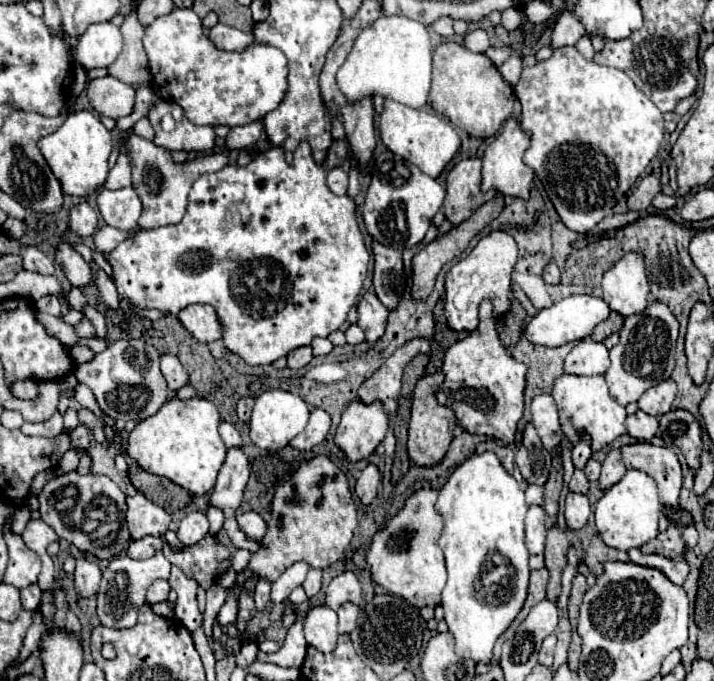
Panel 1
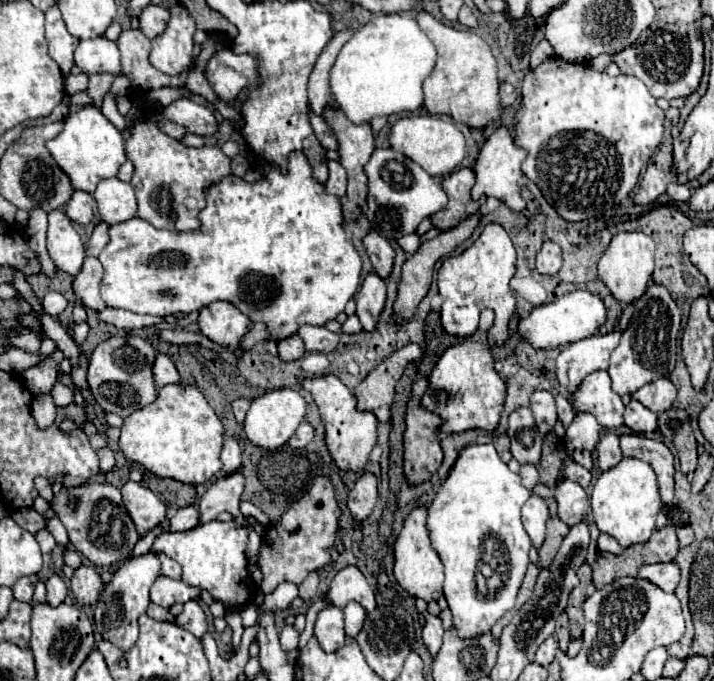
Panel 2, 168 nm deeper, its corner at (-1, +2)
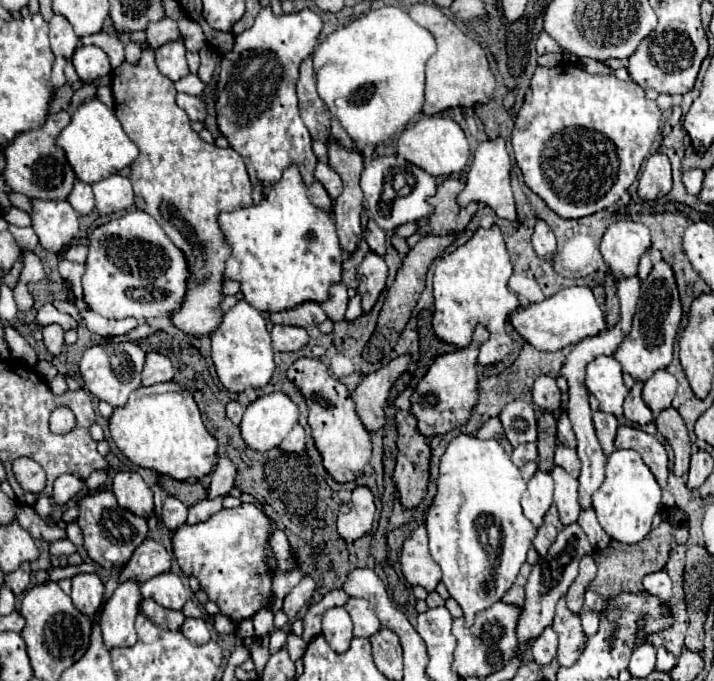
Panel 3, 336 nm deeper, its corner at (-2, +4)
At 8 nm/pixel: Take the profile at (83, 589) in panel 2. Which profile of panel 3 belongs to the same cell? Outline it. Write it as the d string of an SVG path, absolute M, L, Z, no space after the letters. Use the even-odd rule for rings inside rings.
M83 573L83 575L75 575L73 577L73 591L71 591L71 599L73 605L83 613L83 615L95 615L95 611L99 609L101 601L103 601L103 583L97 575L91 573Z

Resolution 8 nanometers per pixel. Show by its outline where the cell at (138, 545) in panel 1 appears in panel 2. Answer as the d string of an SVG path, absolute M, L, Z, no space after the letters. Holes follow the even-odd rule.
M210 521L182 533L162 533L154 539L152 553L166 553L180 563L184 575L182 581L192 587L206 589L226 609L240 609L256 599L256 583L248 573L246 561L248 527L238 527L236 521Z

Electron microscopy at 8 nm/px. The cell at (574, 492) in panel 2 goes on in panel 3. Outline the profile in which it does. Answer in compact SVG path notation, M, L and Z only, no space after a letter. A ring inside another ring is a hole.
M555 467L551 471L551 477L555 481L555 505L559 509L559 517L563 525L575 523L579 513L581 513L581 503L579 503L579 481L571 477L567 471L561 467Z

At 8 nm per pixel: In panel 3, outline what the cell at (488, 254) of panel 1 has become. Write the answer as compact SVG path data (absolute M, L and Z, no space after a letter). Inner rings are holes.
M497 225L489 229L477 229L475 235L453 253L445 253L433 277L433 295L435 295L435 311L433 311L433 331L441 341L453 343L457 347L467 347L471 343L471 335L477 323L483 323L491 337L481 345L479 365L489 365L501 361L511 353L513 341L505 331L507 317L519 309L519 299L507 287L509 277L513 275L509 253L503 241L503 235Z

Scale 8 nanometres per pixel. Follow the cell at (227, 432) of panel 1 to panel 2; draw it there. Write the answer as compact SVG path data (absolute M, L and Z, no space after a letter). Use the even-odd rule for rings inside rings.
M228 437L224 441L224 447L222 447L222 455L220 455L220 461L222 461L222 473L224 475L232 475L236 471L242 469L242 457L240 457L240 445L236 439Z

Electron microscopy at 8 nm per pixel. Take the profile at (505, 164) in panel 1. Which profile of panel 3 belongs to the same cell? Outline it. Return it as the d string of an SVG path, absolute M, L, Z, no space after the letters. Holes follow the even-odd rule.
M489 139L485 143L479 143L471 169L467 173L467 183L465 189L457 197L461 207L467 207L471 201L483 201L487 203L499 217L515 221L517 219L517 209L515 209L515 199L511 191L511 157L507 153L507 143L505 139Z

